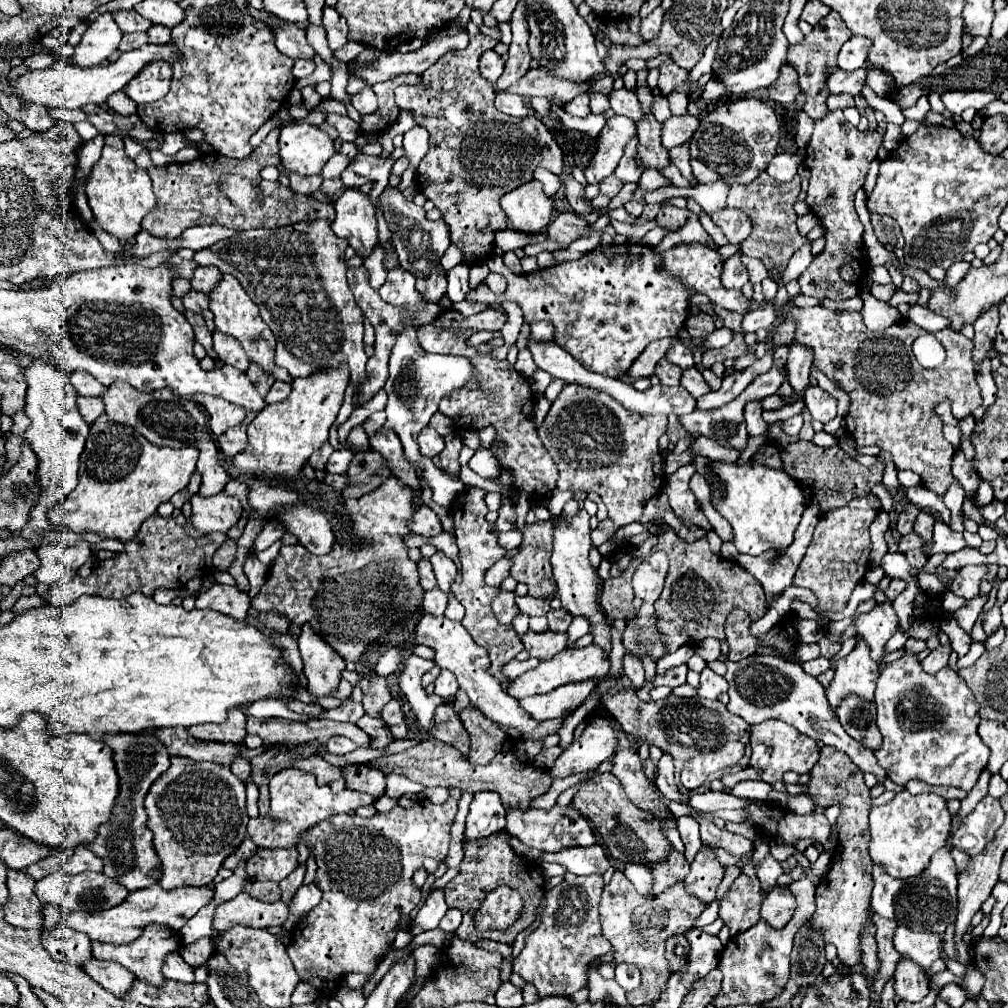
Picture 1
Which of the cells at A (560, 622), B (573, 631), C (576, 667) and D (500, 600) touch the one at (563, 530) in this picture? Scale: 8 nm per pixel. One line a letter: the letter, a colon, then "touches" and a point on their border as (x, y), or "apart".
A: touches (568, 612)
B: touches (583, 617)
C: touches (601, 646)
D: apart

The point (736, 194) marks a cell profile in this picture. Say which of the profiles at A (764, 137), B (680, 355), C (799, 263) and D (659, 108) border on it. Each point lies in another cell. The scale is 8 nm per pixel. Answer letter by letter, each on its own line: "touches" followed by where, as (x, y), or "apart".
A: touches (749, 182)
B: apart
C: touches (793, 254)
D: apart

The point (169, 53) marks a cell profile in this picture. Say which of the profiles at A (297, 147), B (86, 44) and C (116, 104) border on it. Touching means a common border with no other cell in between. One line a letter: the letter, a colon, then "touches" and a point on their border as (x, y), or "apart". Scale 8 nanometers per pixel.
A: apart
B: touches (82, 66)
C: touches (113, 93)

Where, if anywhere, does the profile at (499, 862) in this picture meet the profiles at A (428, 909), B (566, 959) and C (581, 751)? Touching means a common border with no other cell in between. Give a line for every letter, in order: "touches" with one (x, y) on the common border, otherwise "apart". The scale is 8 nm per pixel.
A: touches (445, 899)
B: touches (540, 904)
C: apart

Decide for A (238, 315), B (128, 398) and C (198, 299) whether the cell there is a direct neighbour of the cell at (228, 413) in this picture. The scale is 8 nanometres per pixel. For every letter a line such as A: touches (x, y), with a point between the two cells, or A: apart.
A: apart
B: touches (206, 415)
C: apart

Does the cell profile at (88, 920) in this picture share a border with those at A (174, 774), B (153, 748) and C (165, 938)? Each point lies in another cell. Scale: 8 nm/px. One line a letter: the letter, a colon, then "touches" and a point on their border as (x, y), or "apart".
A: touches (181, 886)
B: touches (143, 888)
C: touches (138, 936)

